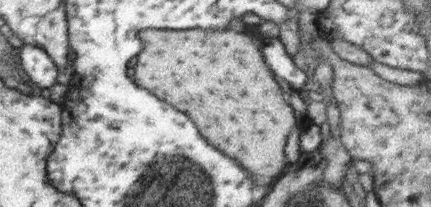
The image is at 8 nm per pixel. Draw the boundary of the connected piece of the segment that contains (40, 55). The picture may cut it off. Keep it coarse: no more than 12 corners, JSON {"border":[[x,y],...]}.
{"border":[[24,45],[20,65],[34,84],[50,89],[58,68],[42,47]]}

